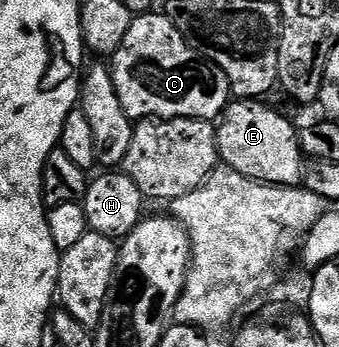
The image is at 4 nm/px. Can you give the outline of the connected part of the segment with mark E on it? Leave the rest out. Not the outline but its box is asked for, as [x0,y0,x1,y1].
[215,99,305,187]

